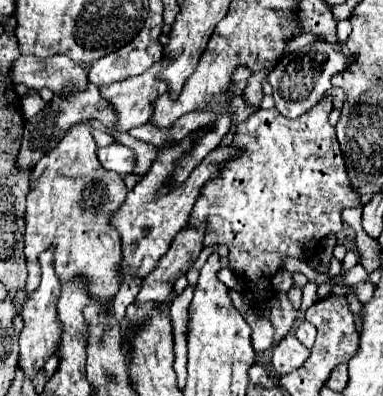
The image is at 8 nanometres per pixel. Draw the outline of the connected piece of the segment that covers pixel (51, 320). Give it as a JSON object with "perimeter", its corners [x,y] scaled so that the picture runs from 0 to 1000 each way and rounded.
{"perimeter":[[[123,629],[117,639],[102,644],[102,664],[107,664],[107,720],[102,730],[76,745],[65,755],[60,770],[60,811],[65,826],[55,836],[50,851],[50,871],[55,871],[55,902],[50,902],[50,927],[60,932],[60,942],[70,942],[76,957],[86,957],[117,922],[117,912],[149,891],[154,876],[154,801],[149,801],[149,760],[154,760],[154,740],[159,740],[159,715],[144,699],[138,684],[138,649],[133,649],[133,629]]]}

